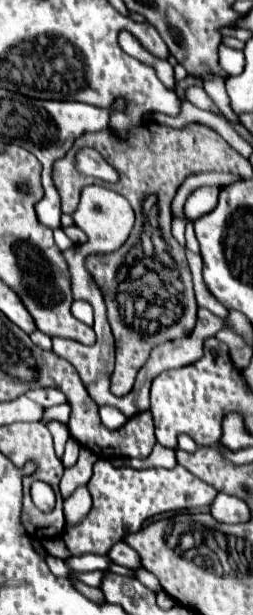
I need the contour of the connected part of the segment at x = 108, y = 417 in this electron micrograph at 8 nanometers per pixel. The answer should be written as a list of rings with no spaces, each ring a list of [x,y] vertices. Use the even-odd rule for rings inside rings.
[[[109,405],[99,407],[99,415],[101,415],[103,425],[109,429],[119,429],[127,421],[127,417],[121,411],[117,411],[115,407],[109,407]]]

